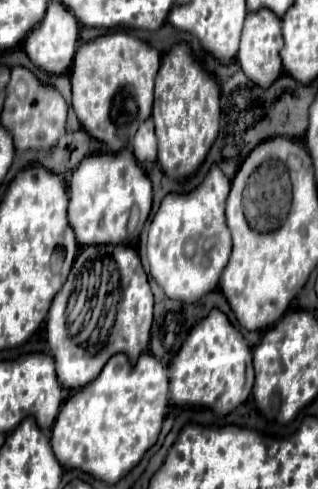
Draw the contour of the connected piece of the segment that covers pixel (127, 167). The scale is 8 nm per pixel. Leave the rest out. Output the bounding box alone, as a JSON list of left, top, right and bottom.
[68,150,152,246]

